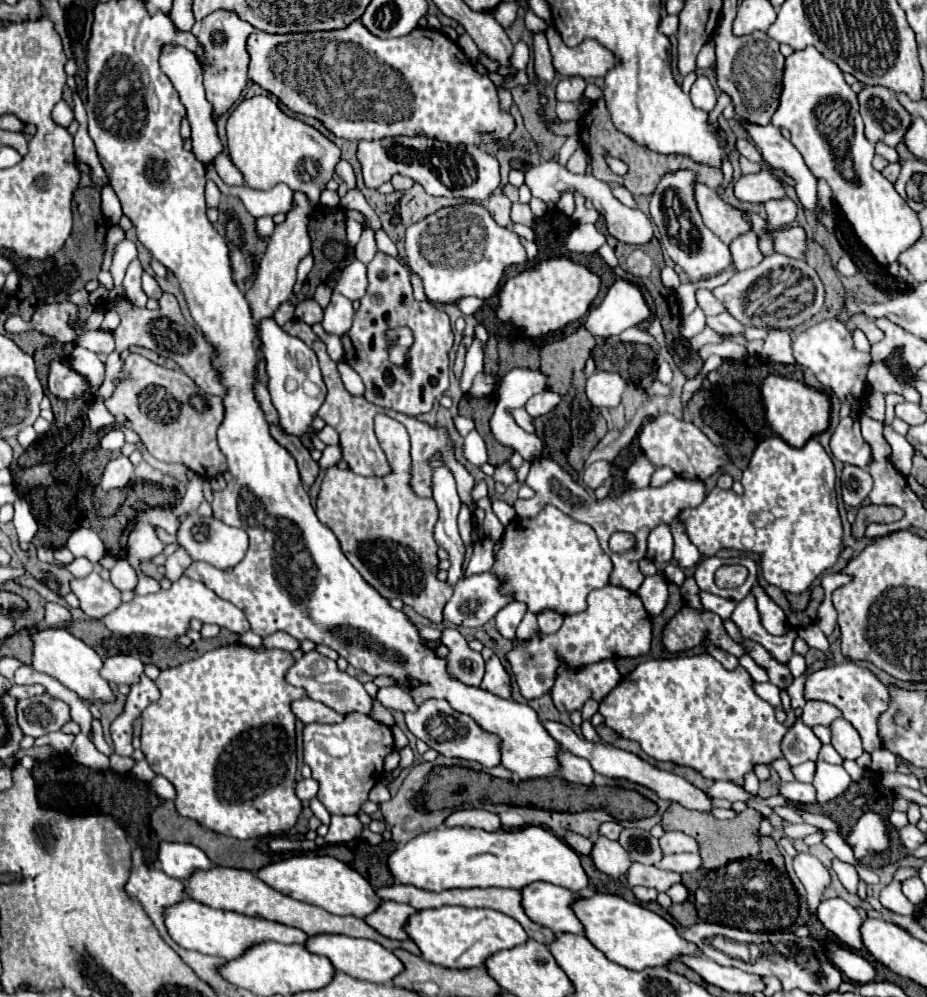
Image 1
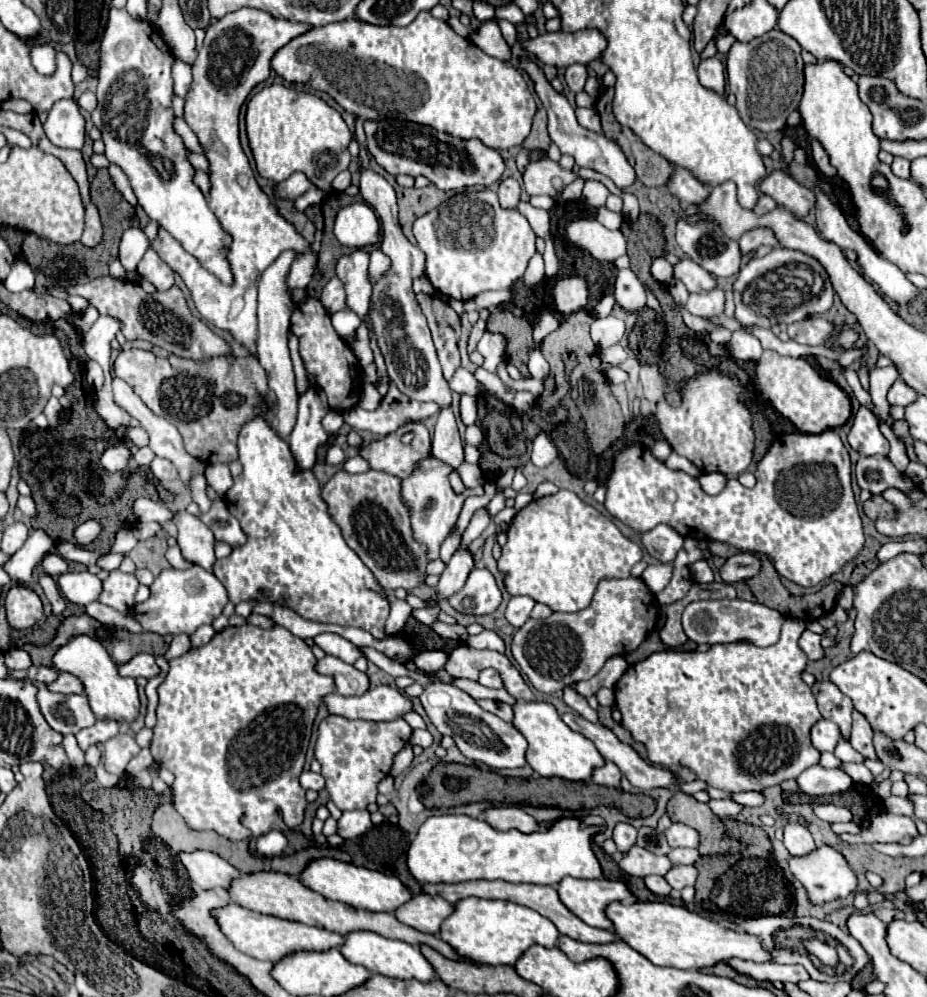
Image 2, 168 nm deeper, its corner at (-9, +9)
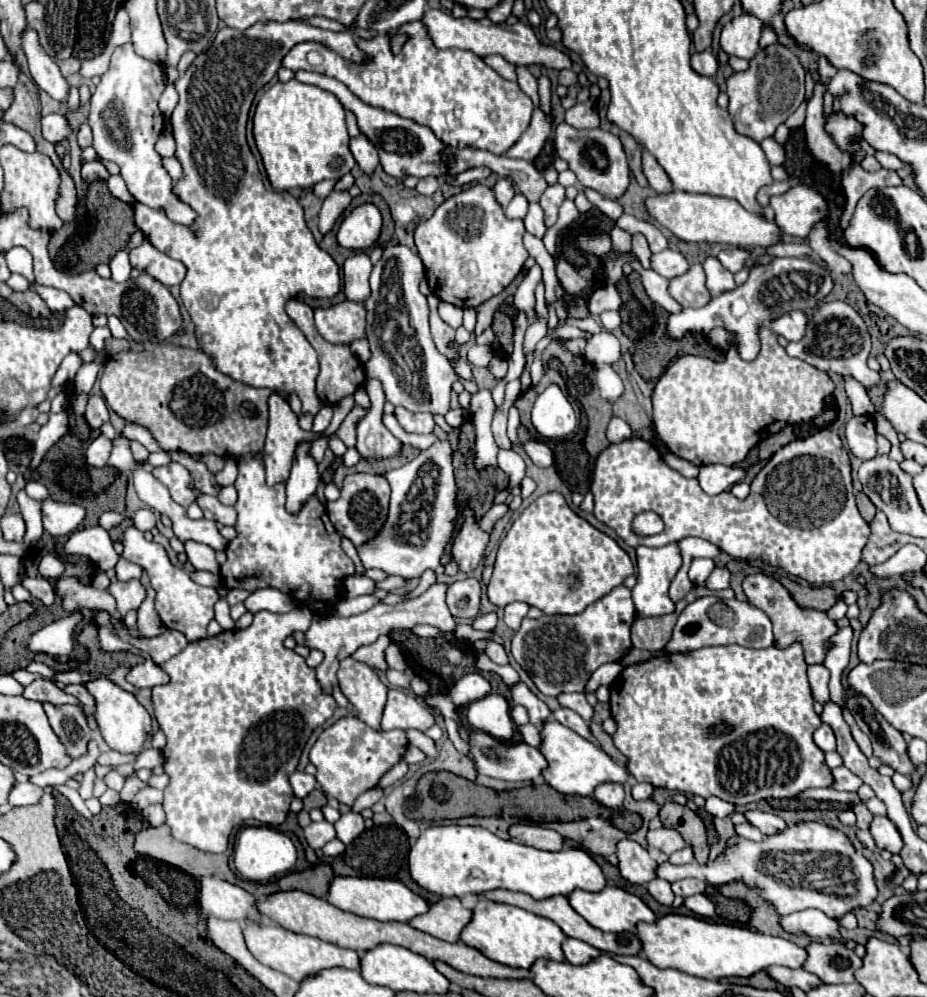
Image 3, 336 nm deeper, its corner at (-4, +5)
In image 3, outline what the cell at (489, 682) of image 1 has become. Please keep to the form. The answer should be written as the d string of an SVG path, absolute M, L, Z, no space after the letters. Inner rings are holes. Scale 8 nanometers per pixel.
M468 673L450 689L452 701L458 707L466 707L490 693L490 683L480 673Z

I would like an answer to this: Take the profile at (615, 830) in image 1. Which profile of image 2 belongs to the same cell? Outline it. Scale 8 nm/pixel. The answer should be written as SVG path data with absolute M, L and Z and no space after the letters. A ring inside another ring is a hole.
M617 823L613 831L613 841L617 843L619 853L627 853L637 841L637 829L629 823Z

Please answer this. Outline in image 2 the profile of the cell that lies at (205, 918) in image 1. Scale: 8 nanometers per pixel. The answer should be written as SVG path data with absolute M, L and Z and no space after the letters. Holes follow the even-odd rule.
M235 903L215 909L213 915L217 917L221 931L227 935L227 939L239 951L243 951L255 959L263 959L263 961L271 961L271 963L277 963L299 951L319 951L321 953L321 951L329 951L329 949L335 949L345 943L343 935L331 933L327 929L319 929L319 927L311 927L311 925L303 925L303 923L295 923L295 921L285 921L279 917L261 915L261 913L249 911L241 905L235 905Z

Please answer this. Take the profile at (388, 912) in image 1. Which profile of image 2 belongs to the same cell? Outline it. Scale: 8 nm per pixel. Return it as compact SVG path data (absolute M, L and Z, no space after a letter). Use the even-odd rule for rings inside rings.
M421 893L421 895L415 895L409 903L401 905L397 911L395 911L395 917L409 925L409 927L415 927L423 933L433 933L433 935L439 935L439 927L441 923L445 921L445 917L449 917L453 913L455 905L445 901L443 897L433 897L433 895L427 895L427 893Z

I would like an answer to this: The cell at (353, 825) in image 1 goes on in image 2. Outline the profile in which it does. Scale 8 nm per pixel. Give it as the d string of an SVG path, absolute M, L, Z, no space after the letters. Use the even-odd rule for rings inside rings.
M361 809L361 811L345 811L339 819L339 835L343 839L355 839L363 833L367 833L373 827L371 819L369 819L369 811Z

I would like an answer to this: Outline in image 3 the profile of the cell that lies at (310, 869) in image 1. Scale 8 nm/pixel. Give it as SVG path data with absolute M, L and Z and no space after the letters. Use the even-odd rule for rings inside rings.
M334 875L326 897L328 903L336 905L342 911L360 915L360 917L370 917L370 919L378 919L378 921L410 921L416 915L422 915L428 911L426 901L412 893L404 883L394 881L394 879L370 879L370 877L340 877Z

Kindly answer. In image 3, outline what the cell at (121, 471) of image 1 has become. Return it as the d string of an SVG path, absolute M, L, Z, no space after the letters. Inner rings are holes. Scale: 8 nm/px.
M100 435L98 439L94 439L86 451L86 459L92 467L106 467L108 465L108 459L110 459L110 453L112 453L112 441L104 435Z

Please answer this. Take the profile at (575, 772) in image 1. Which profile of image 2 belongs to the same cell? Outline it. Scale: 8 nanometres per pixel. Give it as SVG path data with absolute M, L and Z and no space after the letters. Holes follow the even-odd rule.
M607 763L605 767L599 767L595 773L593 773L593 781L597 785L603 785L603 787L613 787L613 789L619 789L621 787L621 771L615 763Z

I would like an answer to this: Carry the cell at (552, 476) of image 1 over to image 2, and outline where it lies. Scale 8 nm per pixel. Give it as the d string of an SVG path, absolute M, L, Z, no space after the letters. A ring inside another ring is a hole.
M703 473L703 475L697 477L697 479L699 479L703 491L709 493L709 495L721 493L721 489L723 489L725 483L727 483L727 477L721 475L721 473Z

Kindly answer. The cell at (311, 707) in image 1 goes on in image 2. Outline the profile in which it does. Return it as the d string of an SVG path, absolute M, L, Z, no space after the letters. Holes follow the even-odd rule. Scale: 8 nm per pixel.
M379 685L359 697L343 697L331 693L325 697L325 705L333 715L363 721L395 721L413 711L411 699L395 687Z

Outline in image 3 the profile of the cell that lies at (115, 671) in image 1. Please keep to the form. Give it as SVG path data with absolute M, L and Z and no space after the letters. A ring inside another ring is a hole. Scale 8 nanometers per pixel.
M146 659L144 663L130 669L130 673L126 675L126 681L138 689L144 689L144 687L156 687L156 685L168 683L168 675L156 663Z

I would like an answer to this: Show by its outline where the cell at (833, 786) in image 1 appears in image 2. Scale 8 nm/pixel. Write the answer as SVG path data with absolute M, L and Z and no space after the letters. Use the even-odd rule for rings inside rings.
M845 763L841 765L851 777L855 783L863 783L863 785L869 785L873 781L873 773L863 765L863 763Z

